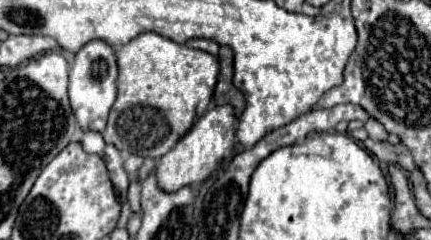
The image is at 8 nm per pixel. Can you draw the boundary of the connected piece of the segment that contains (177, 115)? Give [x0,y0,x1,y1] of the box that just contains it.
[103,32,219,160]

